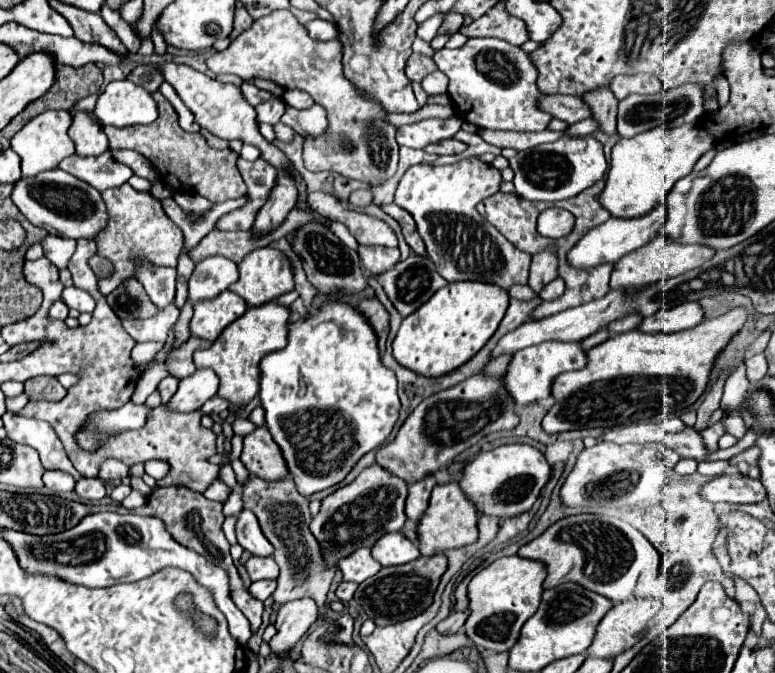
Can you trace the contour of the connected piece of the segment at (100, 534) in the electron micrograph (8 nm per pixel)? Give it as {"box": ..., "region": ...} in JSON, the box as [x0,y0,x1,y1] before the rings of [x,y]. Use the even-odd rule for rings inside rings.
{"box":[4,513,250,647],"region":[[[94,513],[84,517],[74,529],[58,533],[58,535],[26,535],[18,531],[4,531],[4,539],[12,545],[18,555],[18,561],[28,573],[44,573],[54,575],[58,579],[84,585],[84,587],[110,587],[126,581],[140,581],[158,573],[164,567],[178,567],[194,575],[204,587],[208,587],[214,595],[218,609],[226,615],[230,623],[230,635],[244,647],[250,639],[250,623],[242,615],[242,611],[230,601],[228,575],[224,569],[212,565],[196,551],[180,545],[166,531],[164,523],[156,517],[140,517],[140,515],[118,515],[118,513]]]}

